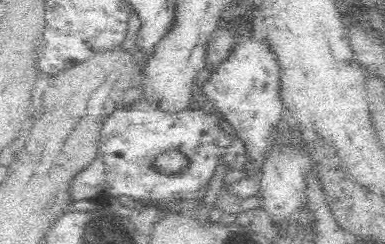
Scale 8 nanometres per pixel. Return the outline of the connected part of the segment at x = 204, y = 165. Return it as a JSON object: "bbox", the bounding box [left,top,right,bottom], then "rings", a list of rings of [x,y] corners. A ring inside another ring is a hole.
{"bbox":[72,101,252,206],"rings":[[[144,101],[122,105],[121,108],[122,110],[117,110],[104,124],[96,162],[85,168],[82,176],[77,176],[72,186],[72,196],[76,200],[90,200],[102,204],[108,198],[126,196],[136,203],[156,206],[163,202],[177,202],[176,200],[202,200],[212,176],[216,174],[216,168],[222,162],[228,168],[226,172],[247,172],[252,168],[246,143],[234,129],[226,132],[222,126],[222,118],[204,110],[201,103],[182,112],[170,114],[162,113],[154,105],[148,105]],[[166,148],[185,152],[192,161],[190,170],[173,177],[154,172],[152,162],[156,154]]]}

